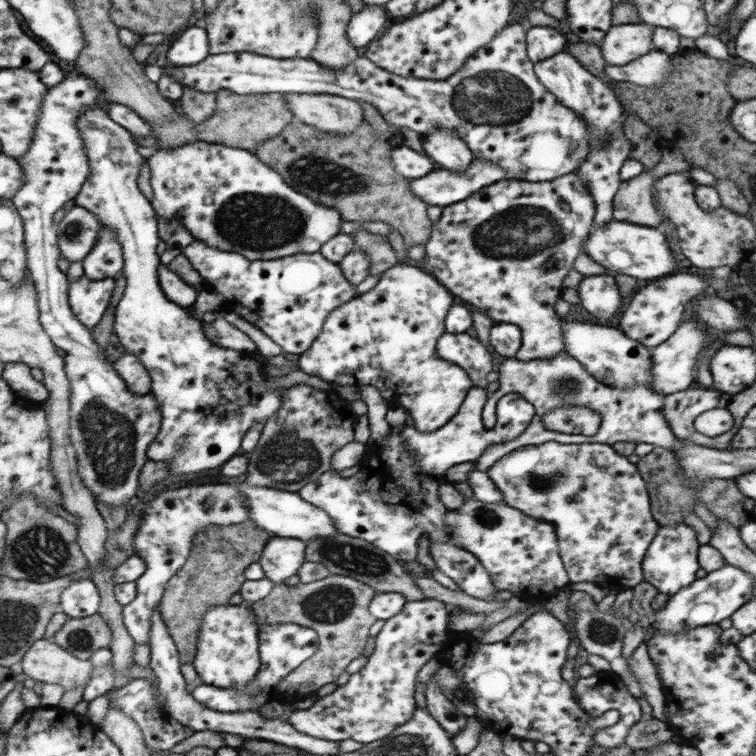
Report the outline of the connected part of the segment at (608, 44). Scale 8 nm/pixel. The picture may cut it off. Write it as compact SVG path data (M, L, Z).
M646 23L614 25L600 46L602 57L608 65L622 66L650 53L653 30Z

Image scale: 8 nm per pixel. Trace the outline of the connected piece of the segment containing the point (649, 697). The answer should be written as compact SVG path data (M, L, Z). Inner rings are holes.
M640 643L640 646L627 658L627 665L640 683L645 699L653 708L653 718L667 722L665 692L657 676L657 666L649 657L649 652L646 652L646 644Z

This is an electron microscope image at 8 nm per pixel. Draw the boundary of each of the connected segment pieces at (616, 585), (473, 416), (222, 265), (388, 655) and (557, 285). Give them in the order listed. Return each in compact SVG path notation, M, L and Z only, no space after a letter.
M554 441L530 445L500 458L487 474L502 492L502 503L554 526L559 555L572 584L592 582L607 590L626 590L643 581L641 564L659 525L653 518L649 492L637 466L616 453L611 445L594 442L560 444Z
M472 387L462 401L458 412L434 432L420 432L416 427L406 424L391 427L384 444L372 440L365 444L365 455L360 465L360 471L355 476L342 478L334 469L328 470L320 478L316 478L302 488L297 494L302 500L321 508L334 521L334 527L339 534L360 538L391 554L394 558L412 562L417 560L419 542L427 538L431 542L451 543L451 536L444 530L447 508L438 498L438 488L446 482L446 471L462 463L475 463L492 444L510 442L518 438L534 418L535 408L527 400L515 393L504 395L497 402L495 415L497 420L491 429L483 424L483 408L490 394L482 387Z
M195 240L192 244L189 244L188 247L184 248L182 254L186 259L189 260L191 266L197 273L200 273L200 276L205 280L204 287L198 289L200 292L202 289L211 289L218 294L223 295L223 305L218 308L218 311L224 312L233 312L238 316L241 316L244 321L250 322L256 328L259 328L266 336L269 336L276 344L279 344L283 348L283 352L290 352L292 354L303 354L307 348L310 348L310 345L314 342L314 339L319 335L319 332L323 329L324 321L326 317L331 314L331 312L338 308L341 304L352 300L355 296L355 284L348 282L348 279L344 276L342 269L339 267L339 263L330 262L328 259L324 258L320 252L313 254L301 254L294 256L286 256L285 258L280 258L280 260L254 260L254 262L248 262L244 256L241 256L237 253L232 252L222 252L218 248L210 248L205 242Z
M432 598L406 602L403 609L392 618L385 620L384 626L375 636L374 652L368 657L368 662L358 673L349 676L344 685L340 685L328 696L319 697L308 709L296 709L285 718L294 729L308 737L331 741L346 739L368 744L389 736L397 726L408 722L417 709L414 700L416 688L415 678L422 666L436 656L439 648L447 637L449 609L440 600Z
M575 172L568 173L554 180L548 182L534 183L526 181L517 181L512 179L499 180L497 183L490 184L489 187L481 188L480 191L474 192L473 195L468 196L460 202L449 204L443 207L443 213L434 223L431 235L425 242L425 264L420 263L428 270L433 272L434 278L438 279L451 293L460 296L466 302L473 304L479 308L482 317L494 318L494 321L506 322L510 324L517 324L521 328L522 344L515 354L516 358L521 361L529 361L534 359L547 359L565 352L565 344L563 343L562 320L560 316L554 311L556 301L562 295L562 280L573 268L574 261L582 252L583 244L589 236L589 232L593 227L594 213L596 212L596 205L590 191L586 185L581 182L579 176Z

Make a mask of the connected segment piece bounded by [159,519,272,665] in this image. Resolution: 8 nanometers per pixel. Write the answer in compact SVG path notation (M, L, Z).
M250 519L226 528L206 528L194 538L189 560L169 580L164 599L159 604L163 623L175 642L181 665L194 660L201 616L214 605L228 605L230 598L239 593L245 581L245 568L259 562L271 536Z

